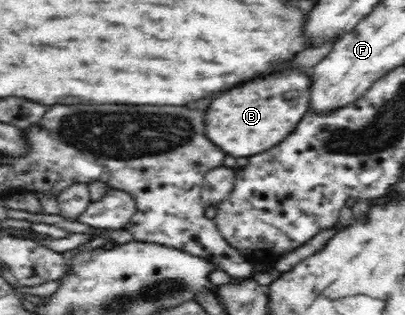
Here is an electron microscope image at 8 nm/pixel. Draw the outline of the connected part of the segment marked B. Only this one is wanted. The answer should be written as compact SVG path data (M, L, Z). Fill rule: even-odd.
M296 71L252 81L214 97L204 111L204 137L234 157L256 155L278 145L306 113L308 79Z

